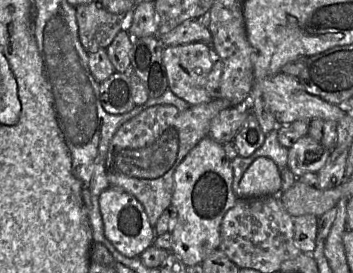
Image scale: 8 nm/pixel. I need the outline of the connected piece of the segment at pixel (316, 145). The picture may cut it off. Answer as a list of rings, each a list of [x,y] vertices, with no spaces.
[[[309,134],[300,138],[288,150],[288,167],[297,179],[305,173],[318,173],[330,157],[331,150]]]

